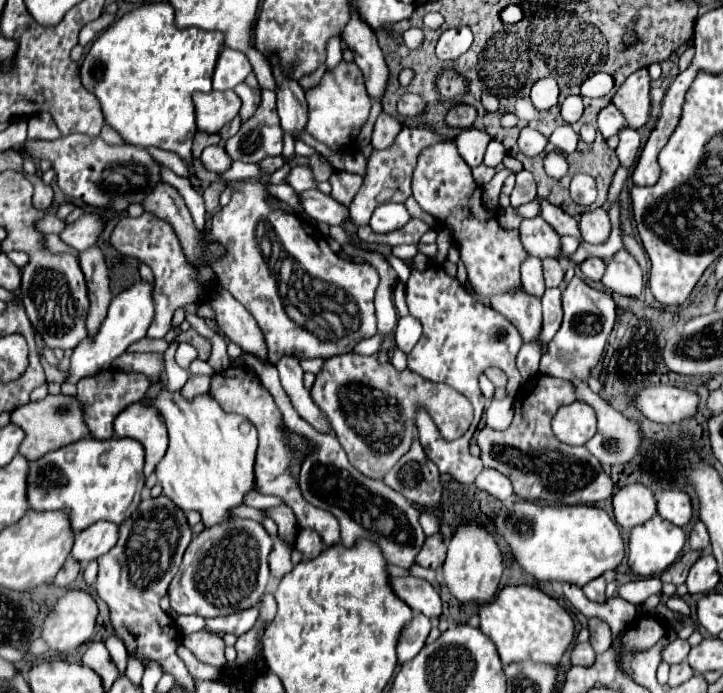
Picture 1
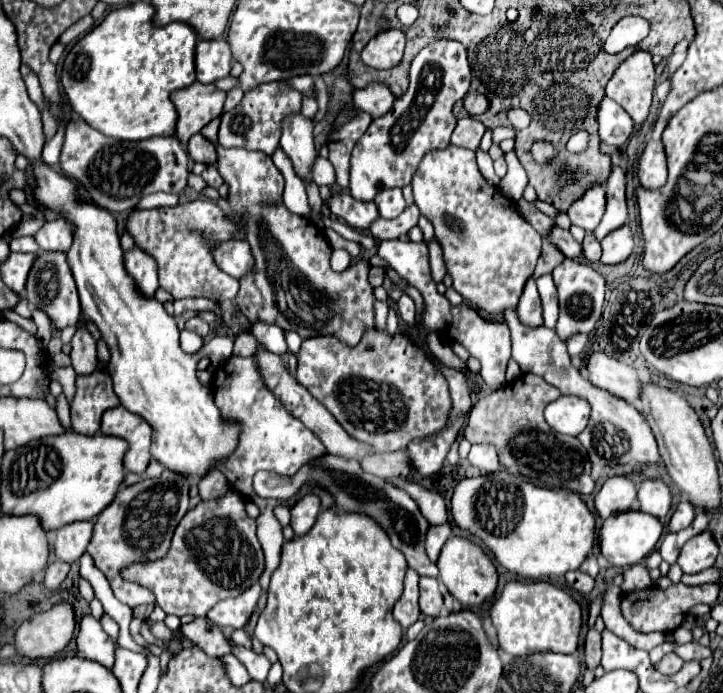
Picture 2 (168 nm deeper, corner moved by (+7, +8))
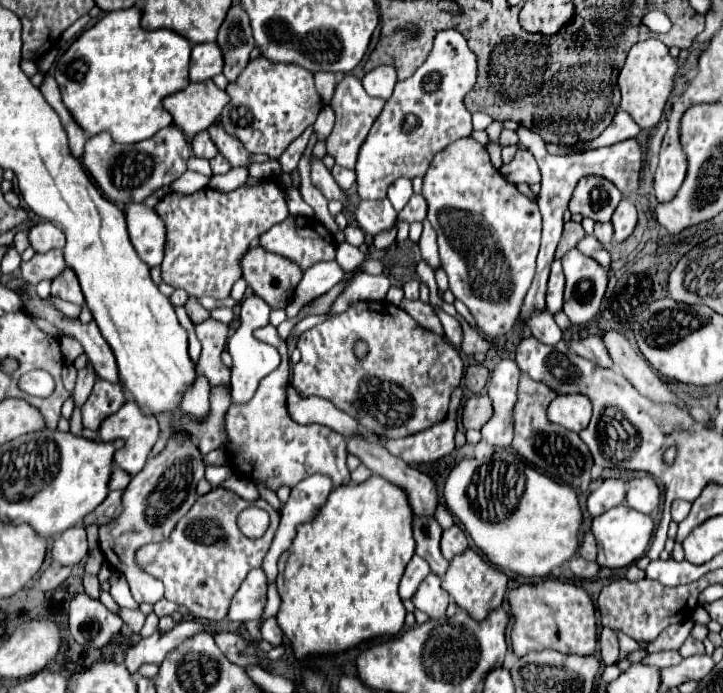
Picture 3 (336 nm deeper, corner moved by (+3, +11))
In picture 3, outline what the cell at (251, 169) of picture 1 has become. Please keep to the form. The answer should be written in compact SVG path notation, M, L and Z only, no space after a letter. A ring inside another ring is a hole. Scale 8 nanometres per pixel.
M191 157L189 161L189 171L197 171L197 173L203 173L203 175L211 175L211 169L209 169L209 161L207 159L199 159L199 157Z

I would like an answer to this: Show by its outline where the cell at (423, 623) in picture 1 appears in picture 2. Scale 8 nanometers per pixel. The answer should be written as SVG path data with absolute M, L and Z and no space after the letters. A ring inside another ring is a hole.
M409 568L407 570L407 576L405 576L405 590L403 590L403 594L401 594L401 598L397 600L397 604L395 604L395 608L393 608L393 616L395 616L395 620L399 620L399 624L403 626L403 630L407 630L413 622L417 622L417 618L419 618L419 588L417 588L417 584L419 584L419 574L413 570L413 568Z

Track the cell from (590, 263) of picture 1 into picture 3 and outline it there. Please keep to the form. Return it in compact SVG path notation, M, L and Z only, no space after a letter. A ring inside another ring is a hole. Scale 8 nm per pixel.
M595 223L595 237L601 245L609 245L613 239L613 227L611 223Z

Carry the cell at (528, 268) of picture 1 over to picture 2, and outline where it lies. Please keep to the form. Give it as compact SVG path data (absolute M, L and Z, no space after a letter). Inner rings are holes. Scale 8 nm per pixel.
M535 280L527 282L527 288L523 290L523 296L517 304L517 316L519 322L527 328L537 328L543 326L543 316L541 316L541 300L539 300L539 292L535 286Z

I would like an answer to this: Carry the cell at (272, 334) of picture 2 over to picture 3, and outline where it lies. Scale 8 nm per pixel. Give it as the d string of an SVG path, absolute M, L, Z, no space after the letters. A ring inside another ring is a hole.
M249 293L241 301L241 321L243 321L243 327L249 327L249 329L265 327L265 325L269 325L269 315L271 315L271 307L261 297Z

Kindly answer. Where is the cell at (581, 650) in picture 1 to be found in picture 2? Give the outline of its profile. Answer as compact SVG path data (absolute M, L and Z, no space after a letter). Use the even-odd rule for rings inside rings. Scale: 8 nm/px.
M591 628L585 638L585 664L589 670L601 664L601 634L595 628Z

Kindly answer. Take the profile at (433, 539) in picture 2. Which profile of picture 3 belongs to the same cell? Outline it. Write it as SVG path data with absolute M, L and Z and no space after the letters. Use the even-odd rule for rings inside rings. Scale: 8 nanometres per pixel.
M453 525L453 527L443 531L443 535L441 535L441 553L447 561L453 559L457 553L463 553L467 547L469 547L467 535L463 533L463 529L459 525Z

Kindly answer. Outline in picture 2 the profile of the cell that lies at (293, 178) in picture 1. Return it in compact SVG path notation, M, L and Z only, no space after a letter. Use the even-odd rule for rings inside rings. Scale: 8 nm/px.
M319 158L319 164L315 164L313 176L317 186L335 186L335 168L327 158Z

